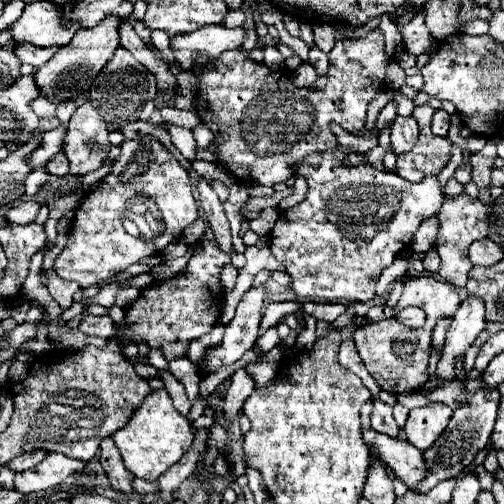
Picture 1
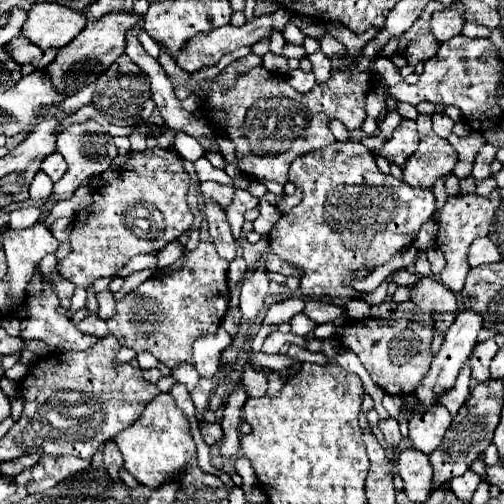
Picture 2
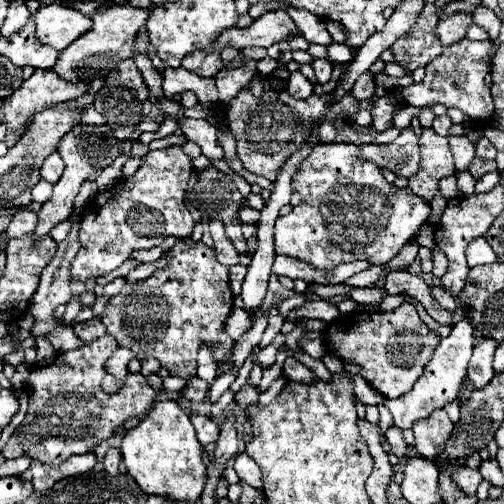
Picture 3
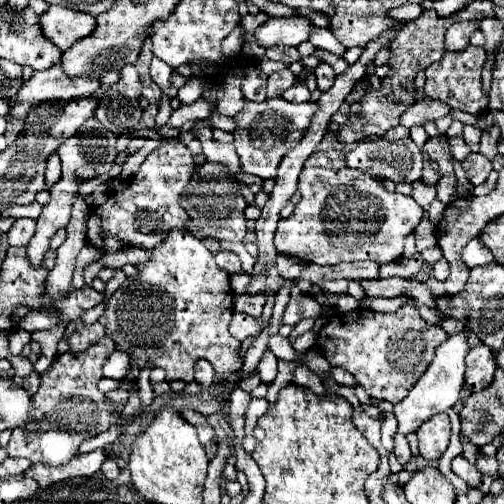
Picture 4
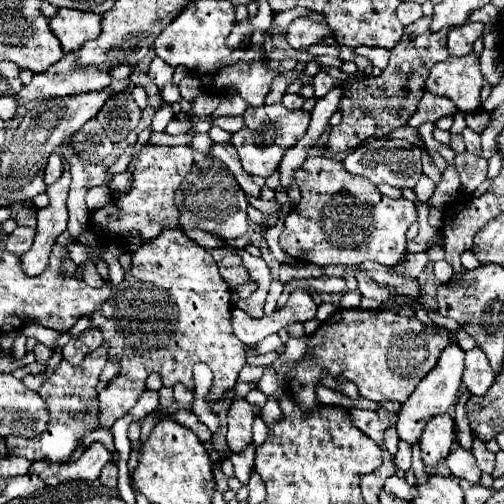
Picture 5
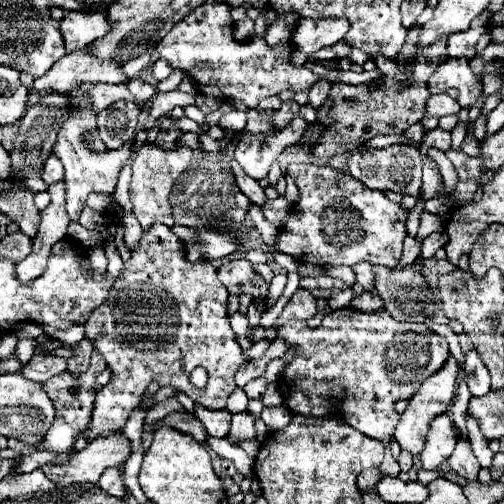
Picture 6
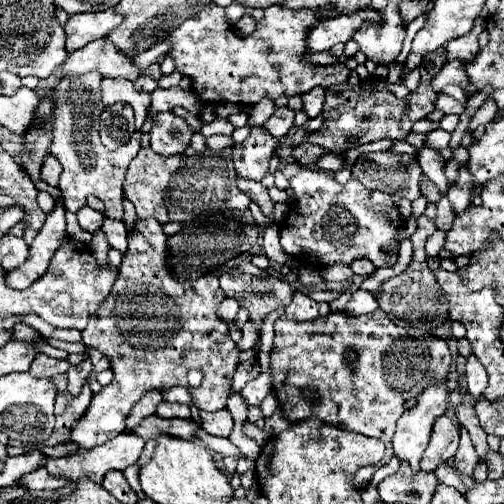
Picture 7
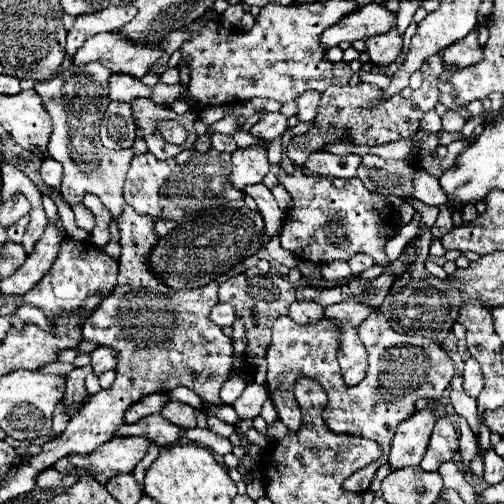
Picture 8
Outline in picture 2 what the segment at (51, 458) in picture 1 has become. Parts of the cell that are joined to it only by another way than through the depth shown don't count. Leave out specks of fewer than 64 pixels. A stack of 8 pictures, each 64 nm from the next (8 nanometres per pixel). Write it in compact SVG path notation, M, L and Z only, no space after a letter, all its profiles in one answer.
M44 456L38 460L36 466L24 470L14 478L18 486L26 486L30 494L44 492L48 488L54 488L58 482L62 482L68 476L74 476L90 466L90 458L76 458L76 456Z

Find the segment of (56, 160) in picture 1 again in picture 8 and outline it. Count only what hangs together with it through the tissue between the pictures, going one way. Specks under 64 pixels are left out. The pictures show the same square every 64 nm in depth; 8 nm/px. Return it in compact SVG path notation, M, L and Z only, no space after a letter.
M46 156L44 162L42 162L42 166L40 166L40 176L42 176L42 180L48 186L52 186L54 190L58 190L60 182L62 182L62 164L56 162L54 158Z

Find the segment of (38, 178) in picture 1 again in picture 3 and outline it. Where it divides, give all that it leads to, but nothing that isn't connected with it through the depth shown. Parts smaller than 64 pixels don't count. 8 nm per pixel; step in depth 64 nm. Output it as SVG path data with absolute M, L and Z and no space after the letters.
M40 180L36 190L32 190L32 196L34 196L34 202L44 204L52 196L52 184L48 184L46 180Z

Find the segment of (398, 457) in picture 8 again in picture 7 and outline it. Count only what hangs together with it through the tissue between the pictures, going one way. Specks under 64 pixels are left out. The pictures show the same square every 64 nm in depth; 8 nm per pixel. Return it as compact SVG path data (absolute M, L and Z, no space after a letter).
M446 382L428 386L418 396L418 404L408 412L404 412L404 416L398 420L396 434L392 438L394 456L400 462L410 464L414 472L420 468L418 462L428 446L434 420L446 412L448 398L450 392L446 390Z

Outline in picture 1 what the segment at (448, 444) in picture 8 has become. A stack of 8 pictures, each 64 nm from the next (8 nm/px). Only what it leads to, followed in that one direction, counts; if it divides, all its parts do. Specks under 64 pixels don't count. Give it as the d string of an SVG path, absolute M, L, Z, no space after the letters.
M428 404L410 412L404 434L418 450L428 450L448 426L452 410L446 404Z

